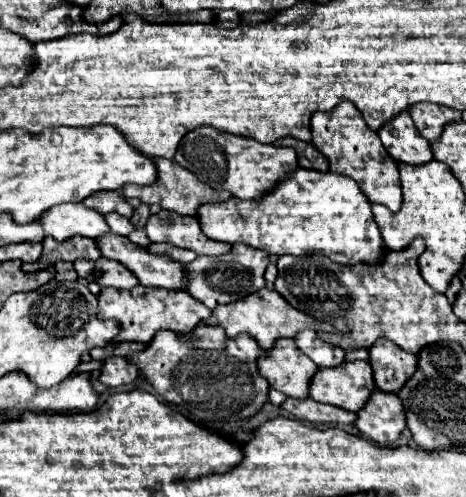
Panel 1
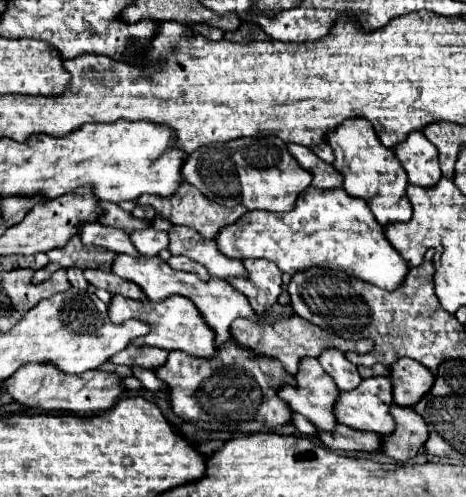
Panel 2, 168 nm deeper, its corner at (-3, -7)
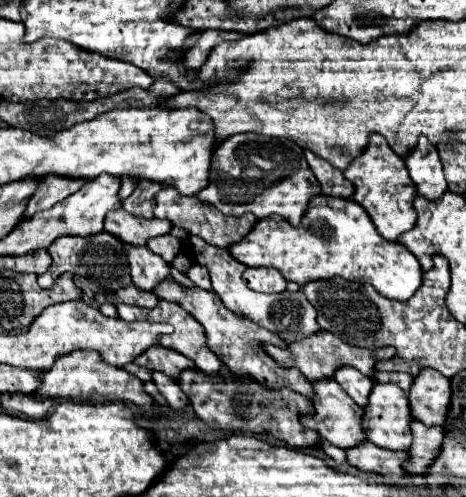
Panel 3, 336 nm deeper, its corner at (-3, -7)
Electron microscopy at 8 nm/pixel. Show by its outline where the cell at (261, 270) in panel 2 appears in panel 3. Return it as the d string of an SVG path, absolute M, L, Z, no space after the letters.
M260 267L260 271L246 269L242 279L250 289L260 293L282 293L286 289L286 279L280 271L272 271L272 267Z

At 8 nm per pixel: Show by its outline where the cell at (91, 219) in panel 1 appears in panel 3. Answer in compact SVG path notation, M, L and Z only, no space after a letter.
M128 247L128 261L132 281L140 291L154 291L164 279L174 281L170 275L170 265L146 247Z

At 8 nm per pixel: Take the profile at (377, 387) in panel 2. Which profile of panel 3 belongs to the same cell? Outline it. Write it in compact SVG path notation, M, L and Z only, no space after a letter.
M376 383L372 395L368 399L368 407L364 409L364 427L368 441L382 449L390 451L408 451L412 447L412 433L410 433L410 401L406 393L396 383Z

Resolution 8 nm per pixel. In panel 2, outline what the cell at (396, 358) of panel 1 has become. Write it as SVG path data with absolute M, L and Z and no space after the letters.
M398 357L390 367L390 381L392 381L392 395L394 403L402 407L412 407L428 387L432 387L432 373L406 357Z

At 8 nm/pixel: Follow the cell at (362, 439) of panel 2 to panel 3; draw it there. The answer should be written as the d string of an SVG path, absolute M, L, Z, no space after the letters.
M364 443L364 447L356 447L348 453L348 463L352 467L358 467L360 471L370 471L370 473L380 473L380 475L396 475L404 477L404 461L408 461L408 453L394 453L394 451L384 451L376 447L374 443Z

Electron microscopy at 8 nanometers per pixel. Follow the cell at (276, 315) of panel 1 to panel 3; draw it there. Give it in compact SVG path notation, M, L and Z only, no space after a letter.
M322 331L320 335L312 335L308 339L302 339L298 343L292 343L288 345L288 349L280 349L280 347L268 347L266 349L268 355L272 355L272 359L284 367L284 369L298 369L302 371L310 381L322 381L322 379L332 379L334 377L334 371L340 369L340 367L356 367L362 375L374 379L374 365L376 365L376 355L374 351L368 351L368 349L360 349L360 347L352 347L348 343L344 343L340 337L332 335L330 331Z

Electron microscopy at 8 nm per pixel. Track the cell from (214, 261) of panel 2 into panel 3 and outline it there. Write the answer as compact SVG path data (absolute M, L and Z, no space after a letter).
M190 237L188 243L190 243L190 249L192 249L194 261L210 269L212 289L218 293L218 297L222 299L226 309L230 309L232 313L258 323L260 327L264 327L264 329L276 333L278 337L282 337L286 343L302 341L302 339L314 335L314 333L322 331L322 327L316 321L316 309L306 299L306 295L302 291L296 291L296 293L282 291L282 293L276 293L276 295L256 293L256 291L248 289L246 283L242 281L242 273L244 273L246 267L240 261L236 261L230 255L230 251L220 251L218 247L208 247L208 243L204 243L198 237Z

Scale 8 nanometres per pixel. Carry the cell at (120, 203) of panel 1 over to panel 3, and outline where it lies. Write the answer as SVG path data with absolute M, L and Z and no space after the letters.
M118 209L106 215L104 229L128 245L146 245L148 239L170 233L172 223L156 217L154 219L136 217L124 209Z

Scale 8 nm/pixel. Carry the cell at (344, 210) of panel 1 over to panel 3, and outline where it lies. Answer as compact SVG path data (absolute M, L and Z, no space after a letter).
M316 195L316 199L310 201L300 227L292 227L280 217L268 219L258 221L230 251L246 267L274 267L286 281L296 281L300 285L334 277L370 283L380 295L394 301L408 301L422 285L424 273L416 257L404 245L382 239L368 213L352 199Z

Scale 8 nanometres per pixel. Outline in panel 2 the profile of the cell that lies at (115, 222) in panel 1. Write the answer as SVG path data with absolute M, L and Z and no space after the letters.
M148 227L142 231L132 231L130 241L142 255L158 255L162 249L168 247L168 233Z

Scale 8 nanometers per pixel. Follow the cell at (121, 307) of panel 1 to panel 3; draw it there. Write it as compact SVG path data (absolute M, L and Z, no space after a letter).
M160 299L160 303L154 309L138 309L138 307L132 307L132 305L120 305L116 309L118 309L120 319L124 319L124 321L158 321L158 323L170 323L174 327L174 333L172 335L164 335L164 339L160 339L160 345L164 345L168 349L174 349L174 351L178 351L182 355L186 355L206 375L214 375L214 373L220 371L222 361L220 361L220 357L212 349L208 349L204 327L188 311L184 311L178 303L170 303L170 301Z

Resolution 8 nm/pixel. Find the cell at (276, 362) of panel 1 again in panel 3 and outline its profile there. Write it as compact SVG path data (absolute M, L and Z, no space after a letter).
M332 379L328 381L314 381L314 405L316 405L316 415L308 415L308 419L300 419L304 427L316 431L324 441L328 441L330 445L336 445L340 449L352 449L352 447L358 447L362 443L366 443L366 431L362 427L362 415L364 415L364 409L360 405L356 405L348 395L346 391Z

